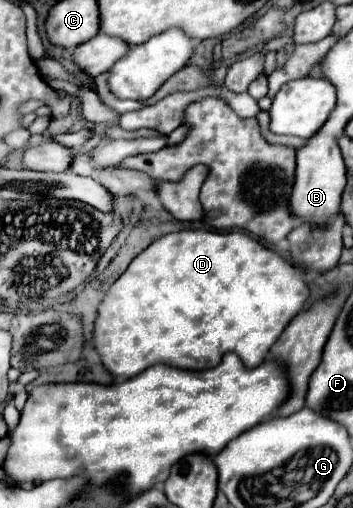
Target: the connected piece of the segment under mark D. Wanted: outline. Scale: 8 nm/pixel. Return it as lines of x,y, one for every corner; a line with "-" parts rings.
178,231
164,235
128,265
108,293
98,307
92,341
104,369
114,377
126,379
156,363
188,371
212,369
228,351
238,353
248,367
256,367
264,361
290,317
308,299
306,281
278,253
240,231

